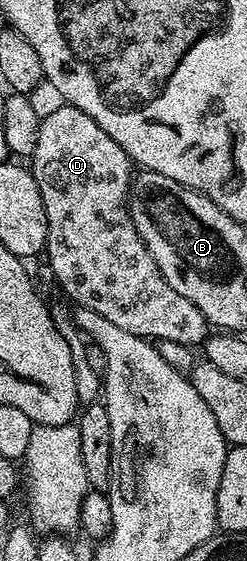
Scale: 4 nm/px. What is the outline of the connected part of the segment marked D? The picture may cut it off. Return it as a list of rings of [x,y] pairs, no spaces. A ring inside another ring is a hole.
[[[64,103],[62,110],[50,114],[50,118],[40,121],[38,146],[34,146],[30,157],[30,171],[34,182],[38,182],[38,190],[42,194],[42,206],[46,206],[46,226],[48,227],[46,257],[48,256],[48,264],[52,267],[53,278],[60,283],[65,294],[69,296],[67,299],[74,300],[73,303],[79,307],[94,310],[94,314],[102,314],[102,318],[114,322],[114,326],[119,326],[122,330],[130,330],[130,334],[135,336],[143,336],[153,342],[169,340],[170,342],[182,342],[189,346],[203,345],[210,335],[208,320],[202,314],[202,310],[198,310],[198,306],[194,306],[194,302],[182,298],[182,294],[178,294],[178,290],[174,290],[174,286],[170,286],[170,282],[166,282],[162,270],[158,270],[158,262],[154,262],[150,250],[142,242],[142,238],[128,213],[128,185],[132,183],[134,165],[129,160],[126,150],[122,150],[122,146],[118,146],[118,142],[114,142],[114,138],[110,138],[110,134],[106,134],[106,130],[102,130],[102,126],[98,126],[98,122],[94,122],[94,118],[90,118],[90,114],[82,114],[82,110],[78,110],[73,104]]]

